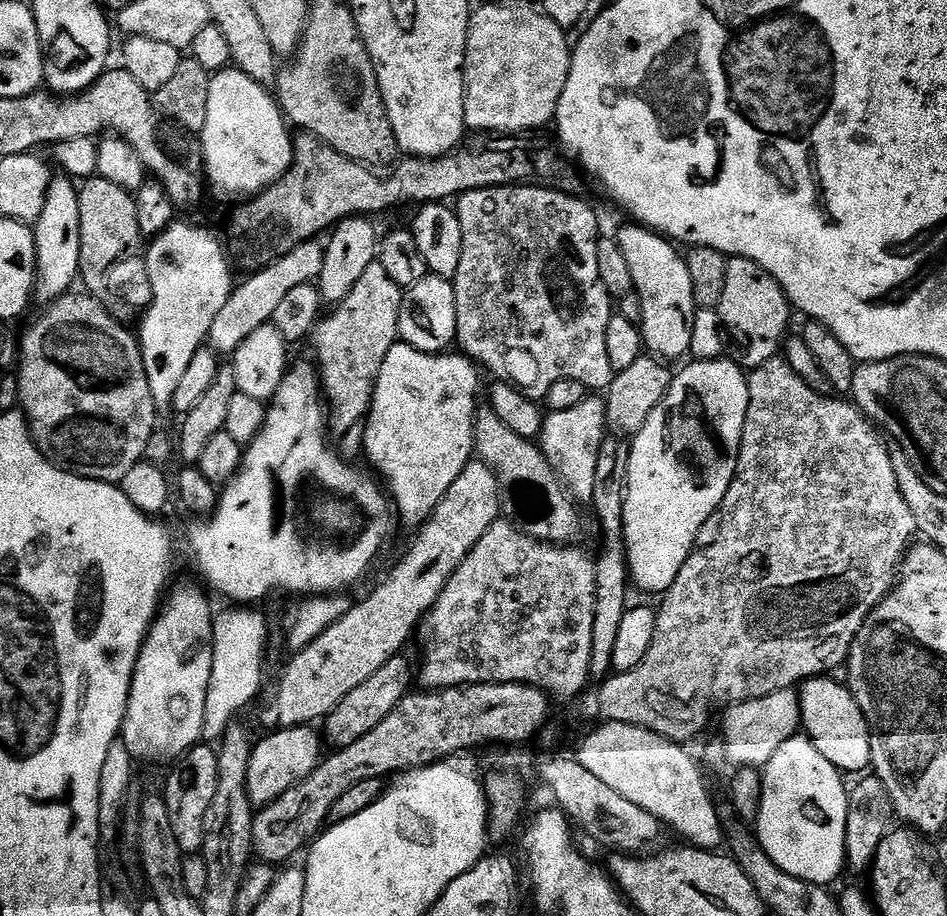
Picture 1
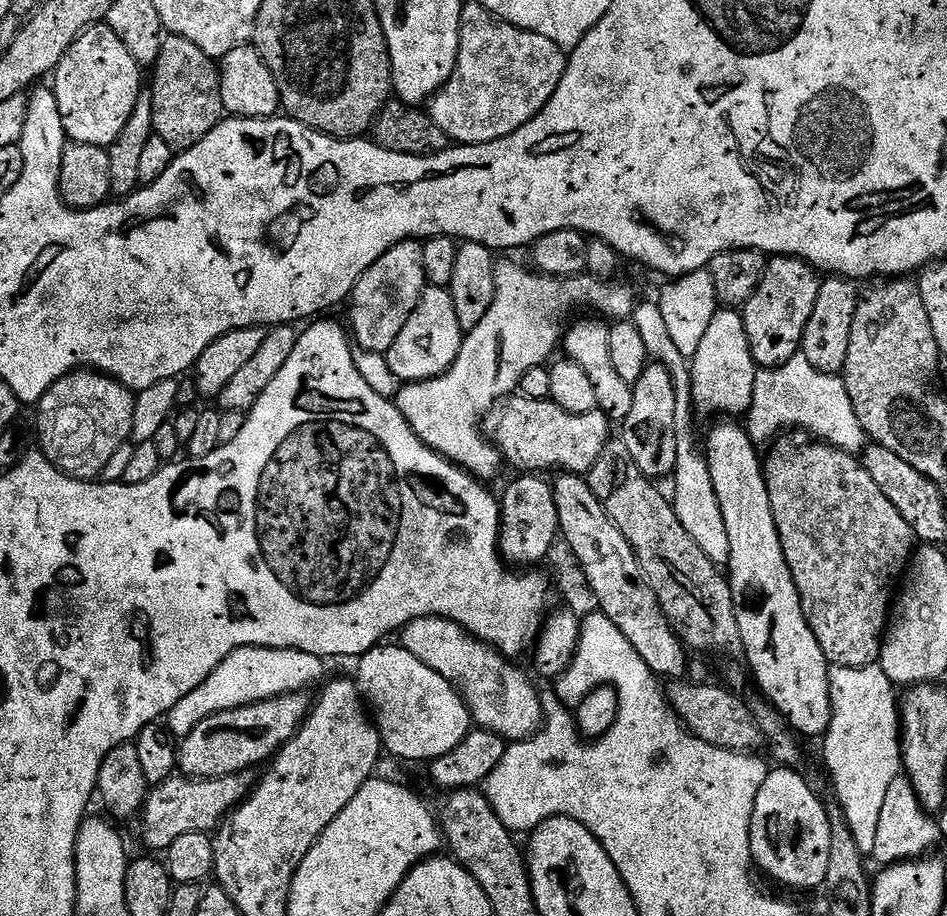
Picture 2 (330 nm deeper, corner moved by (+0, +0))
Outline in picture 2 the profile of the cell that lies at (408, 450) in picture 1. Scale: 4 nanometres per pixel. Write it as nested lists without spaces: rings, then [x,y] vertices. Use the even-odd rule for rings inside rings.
[[[497,263],[494,302],[490,302],[490,310],[486,310],[482,322],[478,322],[478,326],[474,326],[474,330],[465,335],[460,344],[458,358],[441,376],[435,376],[432,380],[413,380],[405,383],[394,397],[395,406],[402,418],[406,418],[414,434],[418,434],[418,438],[427,448],[434,450],[439,456],[444,456],[451,464],[457,464],[481,482],[494,479],[500,472],[500,464],[502,465],[499,448],[489,437],[487,440],[480,429],[484,415],[488,411],[491,413],[497,405],[519,389],[520,379],[522,374],[526,374],[526,370],[543,368],[553,359],[552,351],[561,347],[566,325],[573,319],[572,311],[575,308],[593,308],[596,311],[593,313],[609,321],[619,322],[631,317],[638,303],[635,290],[630,285],[623,284],[620,278],[609,281],[587,274],[545,276],[539,271],[531,271],[527,272],[520,264]]]

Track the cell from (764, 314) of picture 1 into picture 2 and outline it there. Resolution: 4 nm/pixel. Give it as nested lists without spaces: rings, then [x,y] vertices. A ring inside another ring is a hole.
[[[772,256],[769,259],[762,280],[758,282],[758,290],[750,294],[742,309],[746,338],[757,369],[780,367],[799,353],[806,322],[810,322],[810,313],[818,299],[820,282],[816,269],[797,256]]]

